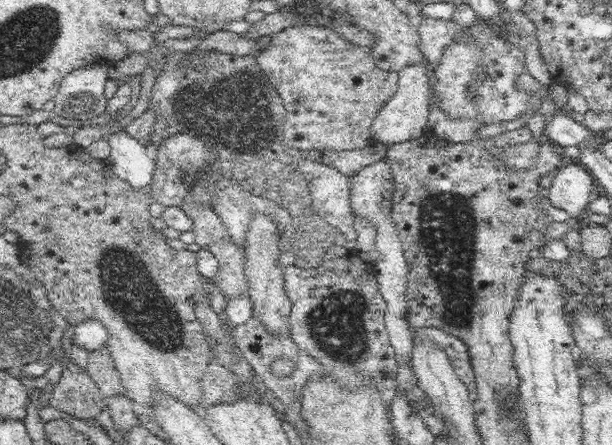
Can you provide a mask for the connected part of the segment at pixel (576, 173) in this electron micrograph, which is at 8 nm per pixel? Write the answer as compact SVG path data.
M579 164L563 166L553 173L553 184L546 192L552 206L564 210L571 221L585 215L593 194L593 180Z

